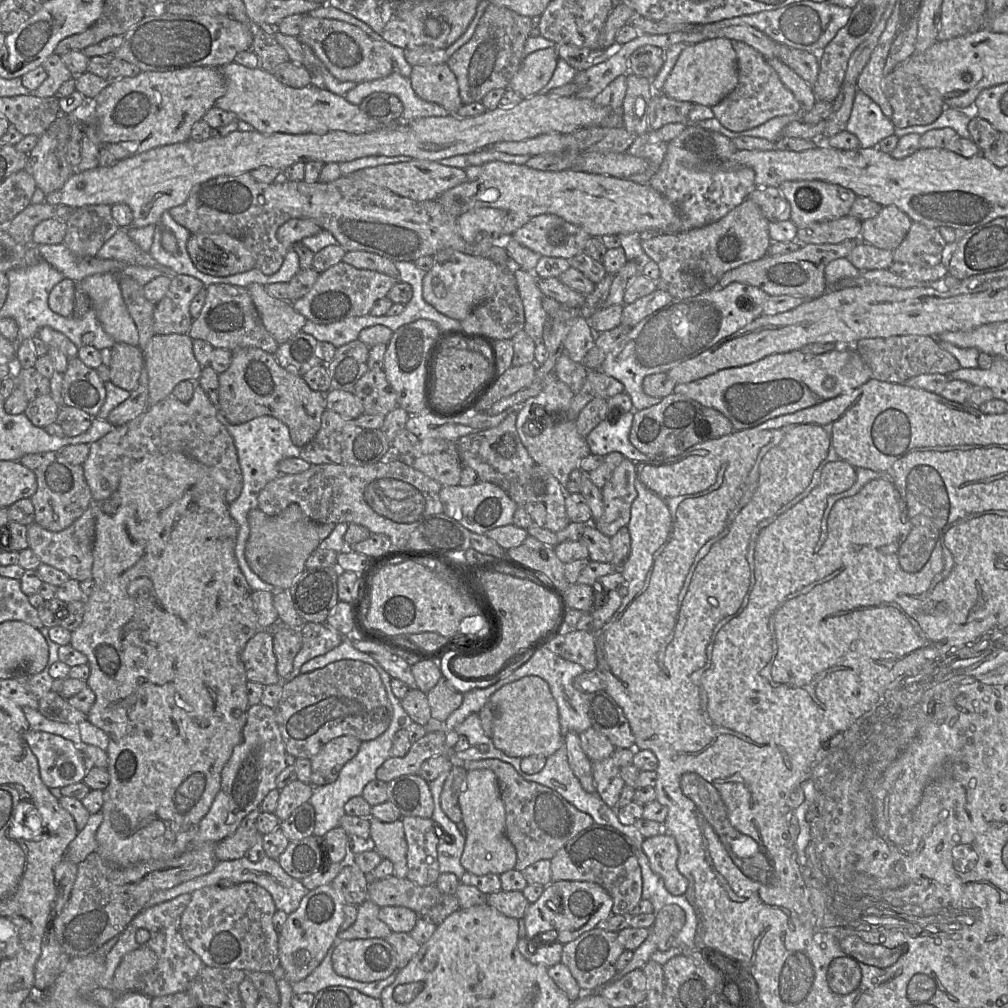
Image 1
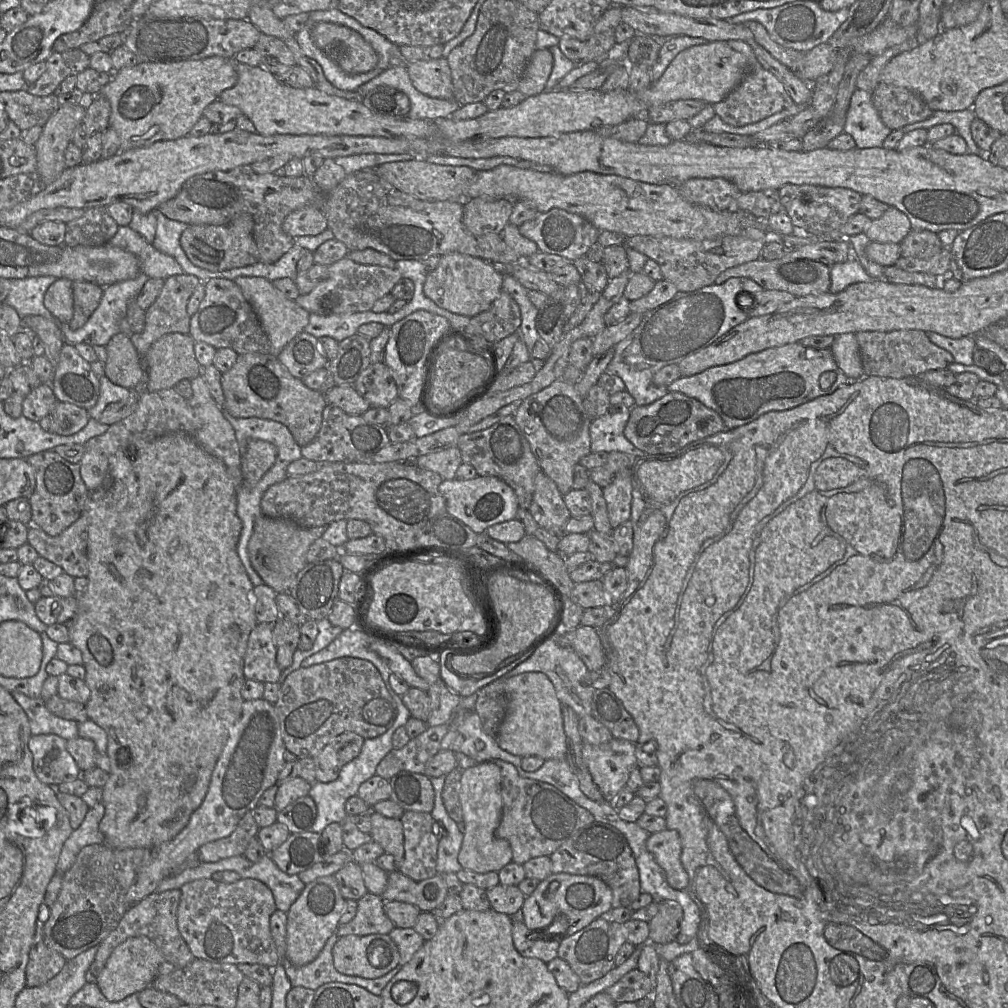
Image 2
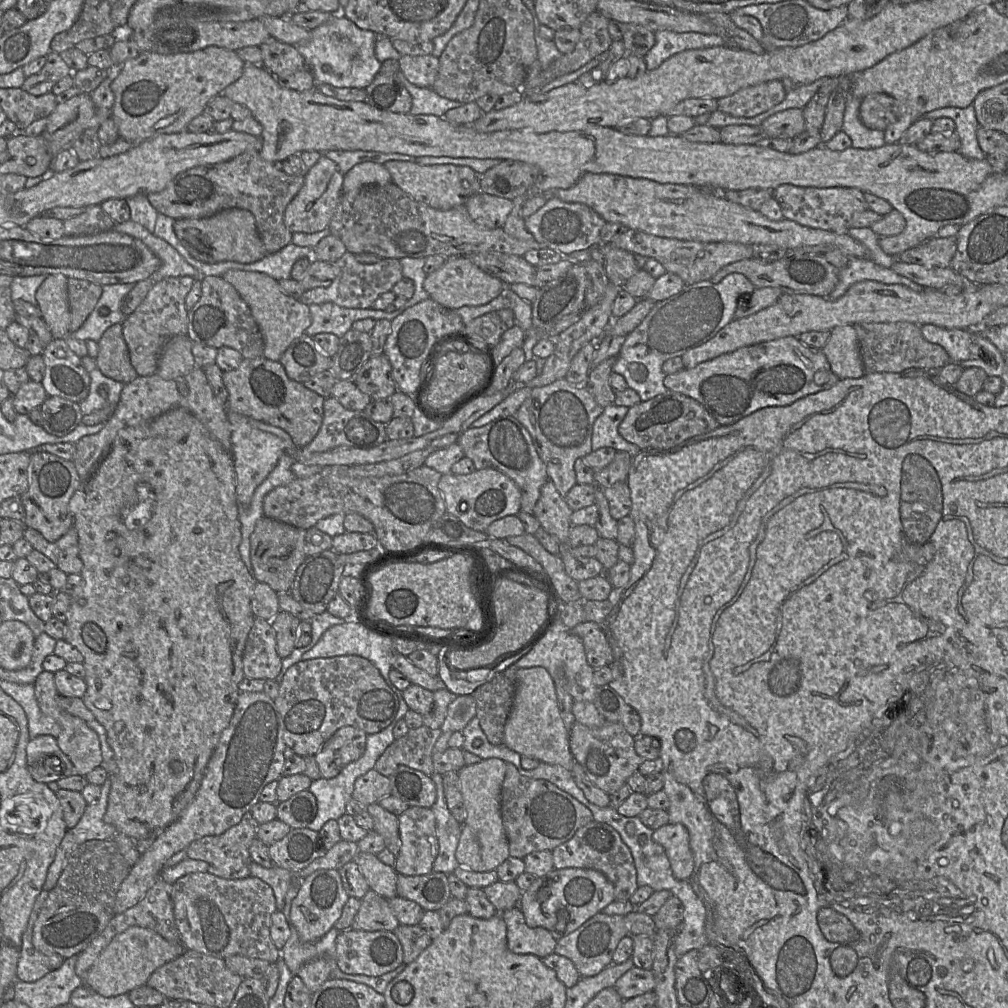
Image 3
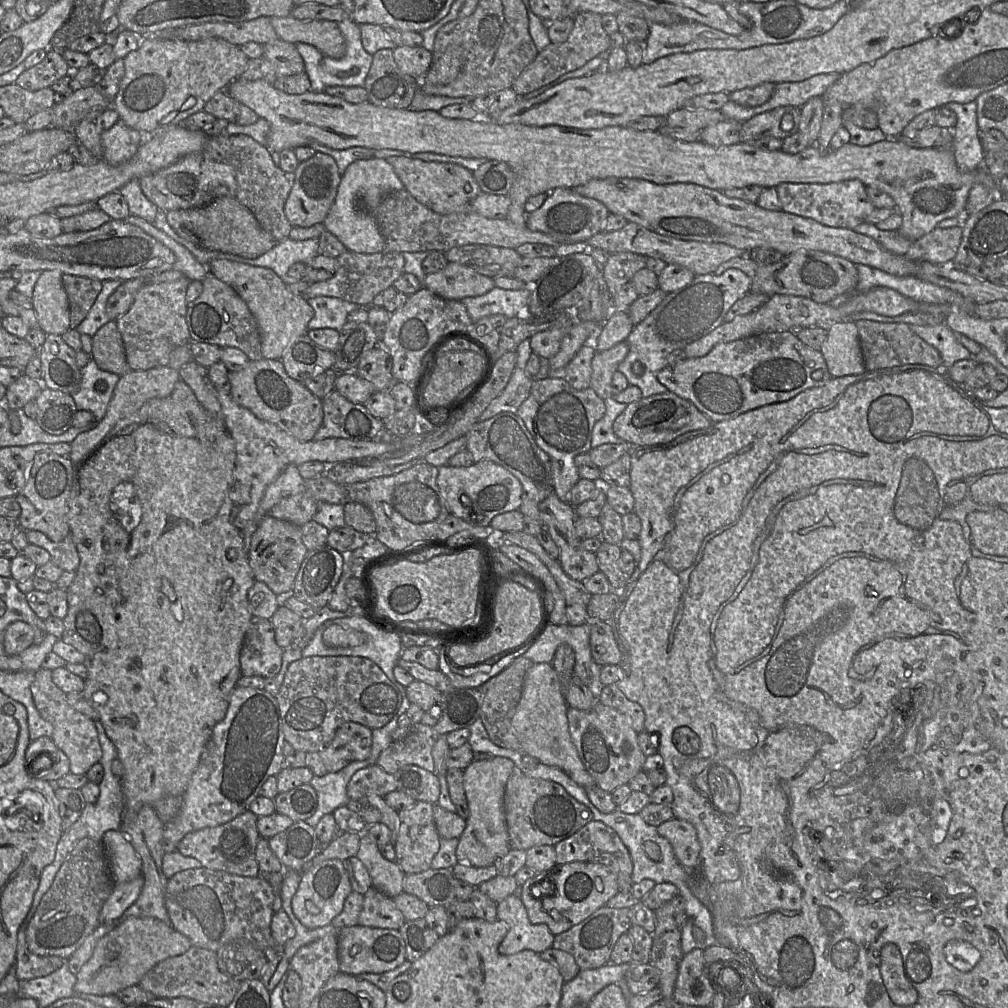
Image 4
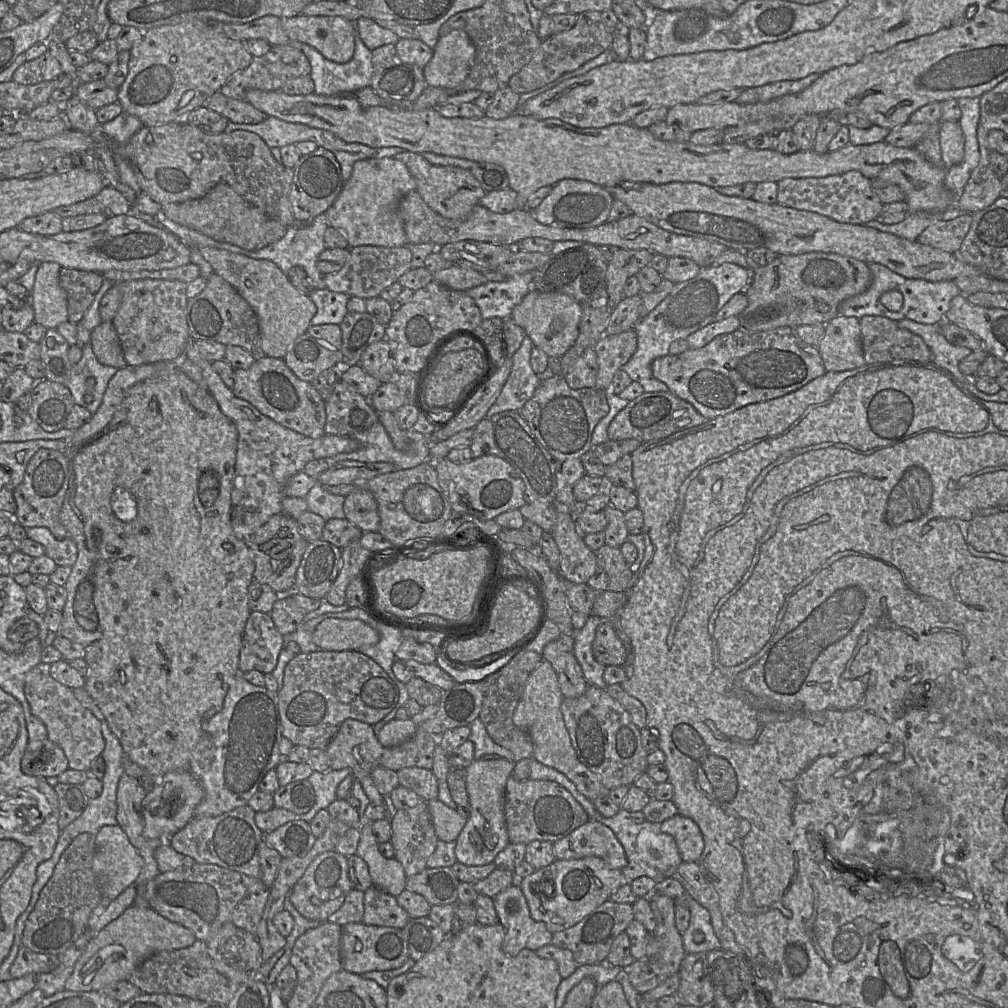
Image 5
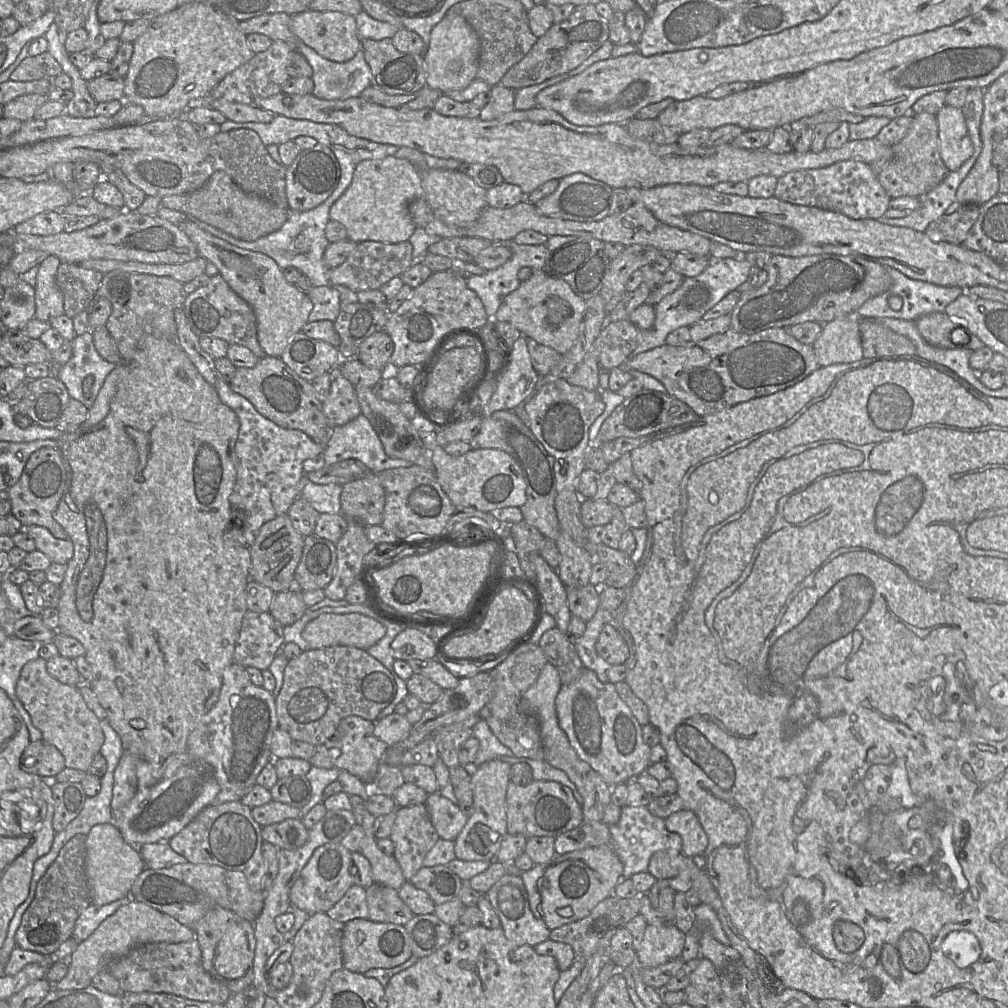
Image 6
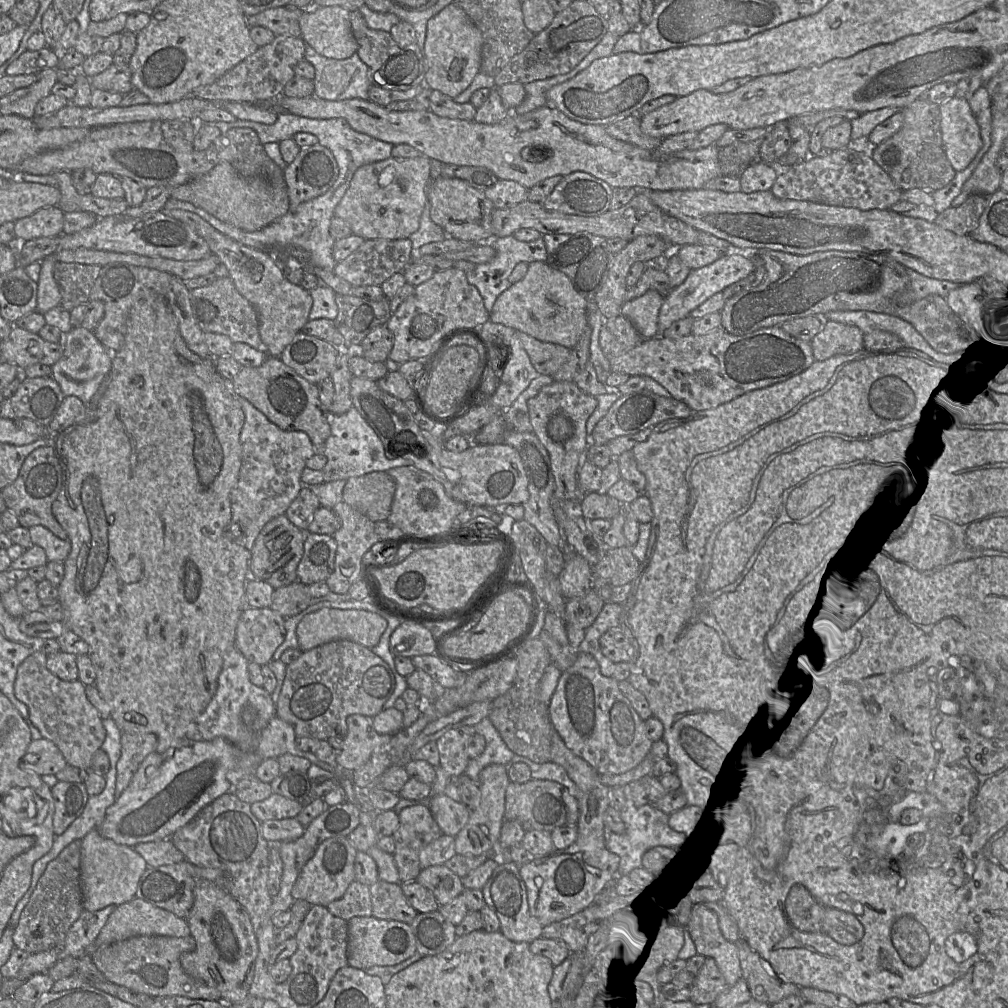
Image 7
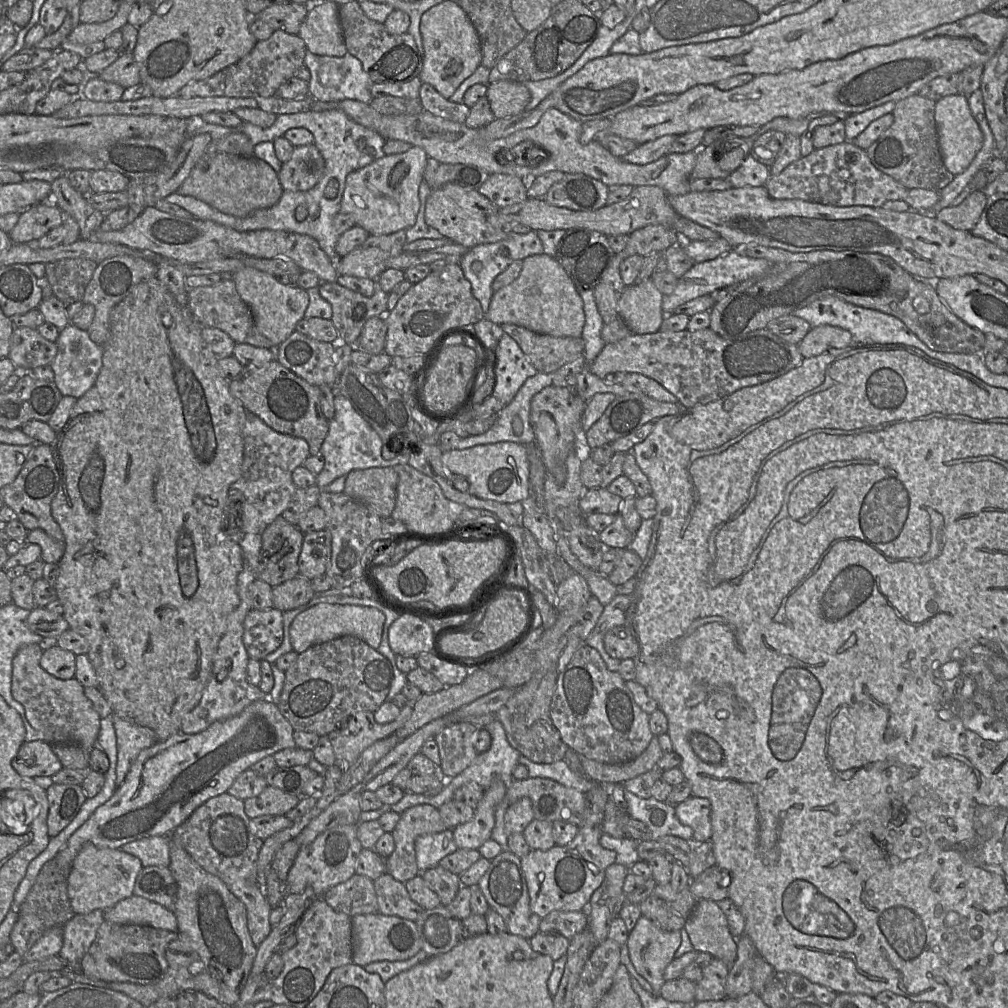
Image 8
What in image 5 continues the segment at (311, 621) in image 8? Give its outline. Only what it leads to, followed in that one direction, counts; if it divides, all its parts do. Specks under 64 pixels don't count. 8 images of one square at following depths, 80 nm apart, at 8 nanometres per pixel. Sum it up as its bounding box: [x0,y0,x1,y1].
[312,618,380,651]

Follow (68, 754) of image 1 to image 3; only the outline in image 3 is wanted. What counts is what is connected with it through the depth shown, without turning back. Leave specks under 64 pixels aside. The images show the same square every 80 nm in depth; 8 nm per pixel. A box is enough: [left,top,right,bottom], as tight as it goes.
[26,735,74,782]

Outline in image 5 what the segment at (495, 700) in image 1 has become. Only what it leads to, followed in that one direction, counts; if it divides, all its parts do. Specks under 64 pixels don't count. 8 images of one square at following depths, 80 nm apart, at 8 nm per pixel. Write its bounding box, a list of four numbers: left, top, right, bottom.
[513,661,609,803]

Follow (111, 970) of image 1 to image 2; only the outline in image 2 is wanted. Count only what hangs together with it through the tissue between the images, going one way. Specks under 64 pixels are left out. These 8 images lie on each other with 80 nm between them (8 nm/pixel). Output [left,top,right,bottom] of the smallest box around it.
[87,890,196,982]

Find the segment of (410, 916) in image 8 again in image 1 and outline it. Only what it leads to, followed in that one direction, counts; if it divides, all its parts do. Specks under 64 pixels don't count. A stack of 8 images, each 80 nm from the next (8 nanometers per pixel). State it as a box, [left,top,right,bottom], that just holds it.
[337,899,392,941]

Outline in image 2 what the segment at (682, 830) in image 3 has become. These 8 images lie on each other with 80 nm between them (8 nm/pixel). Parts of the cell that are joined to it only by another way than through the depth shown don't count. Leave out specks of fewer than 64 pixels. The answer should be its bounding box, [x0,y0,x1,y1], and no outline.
[646,829,689,890]

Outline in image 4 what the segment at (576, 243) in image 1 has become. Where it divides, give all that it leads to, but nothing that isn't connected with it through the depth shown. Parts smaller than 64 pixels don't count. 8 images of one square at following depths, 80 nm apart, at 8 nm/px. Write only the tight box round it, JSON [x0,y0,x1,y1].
[526,187,609,243]

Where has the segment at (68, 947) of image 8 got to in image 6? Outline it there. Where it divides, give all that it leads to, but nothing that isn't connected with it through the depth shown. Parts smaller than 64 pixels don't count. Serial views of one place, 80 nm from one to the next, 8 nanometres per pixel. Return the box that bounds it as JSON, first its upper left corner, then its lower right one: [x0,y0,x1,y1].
[71,899,129,943]

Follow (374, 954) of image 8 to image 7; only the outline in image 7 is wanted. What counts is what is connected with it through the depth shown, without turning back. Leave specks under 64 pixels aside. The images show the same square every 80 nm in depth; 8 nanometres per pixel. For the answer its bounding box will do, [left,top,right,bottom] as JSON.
[347,916,416,970]

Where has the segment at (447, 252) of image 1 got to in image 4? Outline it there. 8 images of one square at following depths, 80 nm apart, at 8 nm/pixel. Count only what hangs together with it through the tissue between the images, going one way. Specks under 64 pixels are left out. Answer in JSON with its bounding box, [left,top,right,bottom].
[424,262,496,300]

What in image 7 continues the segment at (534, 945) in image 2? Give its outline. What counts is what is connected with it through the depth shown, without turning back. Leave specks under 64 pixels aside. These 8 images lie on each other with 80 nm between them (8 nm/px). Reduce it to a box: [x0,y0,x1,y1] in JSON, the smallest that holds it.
[481,862,543,944]

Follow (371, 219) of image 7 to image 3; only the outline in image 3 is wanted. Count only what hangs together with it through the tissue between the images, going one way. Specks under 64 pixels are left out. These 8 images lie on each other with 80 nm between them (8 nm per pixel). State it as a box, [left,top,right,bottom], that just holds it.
[342,162,392,193]

